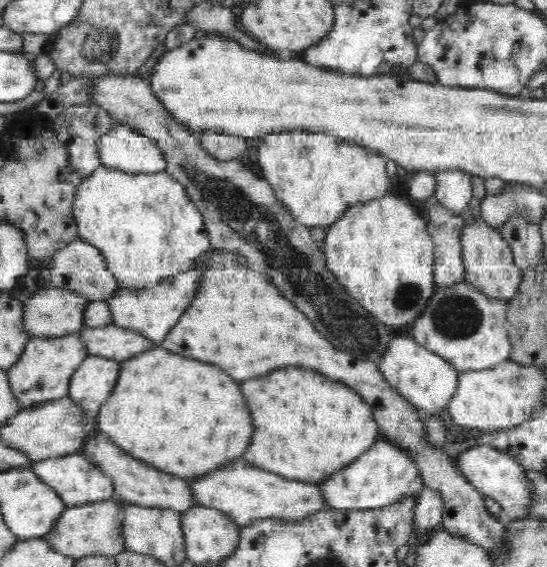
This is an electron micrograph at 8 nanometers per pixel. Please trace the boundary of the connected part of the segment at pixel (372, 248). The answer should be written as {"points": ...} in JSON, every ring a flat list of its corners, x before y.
{"points":[[388,194,384,198,359,203,344,212,334,225,326,227,326,232,324,256,327,268,336,276,336,281,344,287,348,295,360,302,380,323,400,327,423,314,437,289,433,272,435,247,427,220,420,217,408,201]]}

